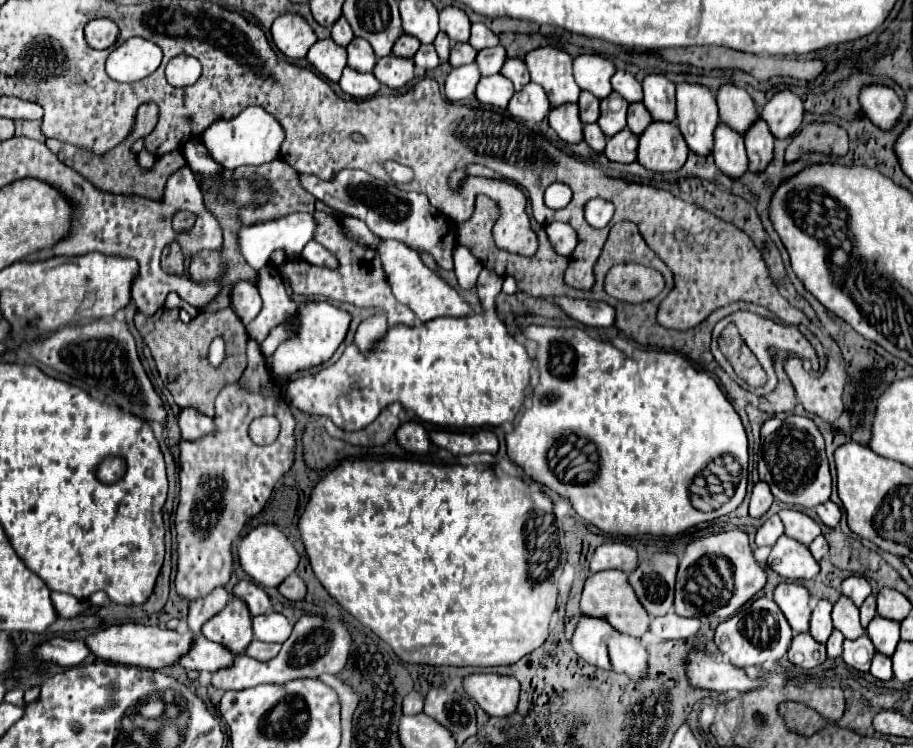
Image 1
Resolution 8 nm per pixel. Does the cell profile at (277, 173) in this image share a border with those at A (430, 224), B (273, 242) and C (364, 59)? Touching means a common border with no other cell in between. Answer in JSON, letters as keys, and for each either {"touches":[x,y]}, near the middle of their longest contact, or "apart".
{"A":{"touches":[305,188]},"B":{"touches":[297,212]},"C":"apart"}

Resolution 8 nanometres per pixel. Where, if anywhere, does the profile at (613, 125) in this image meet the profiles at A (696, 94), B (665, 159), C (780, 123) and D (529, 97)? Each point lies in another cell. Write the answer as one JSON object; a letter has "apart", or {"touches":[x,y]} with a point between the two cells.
{"A":"apart","B":"apart","C":"apart","D":"apart"}

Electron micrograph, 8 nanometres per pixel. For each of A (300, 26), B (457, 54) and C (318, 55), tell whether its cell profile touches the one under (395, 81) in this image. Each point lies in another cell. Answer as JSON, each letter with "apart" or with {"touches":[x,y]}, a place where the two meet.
{"A":"apart","B":"apart","C":"apart"}

